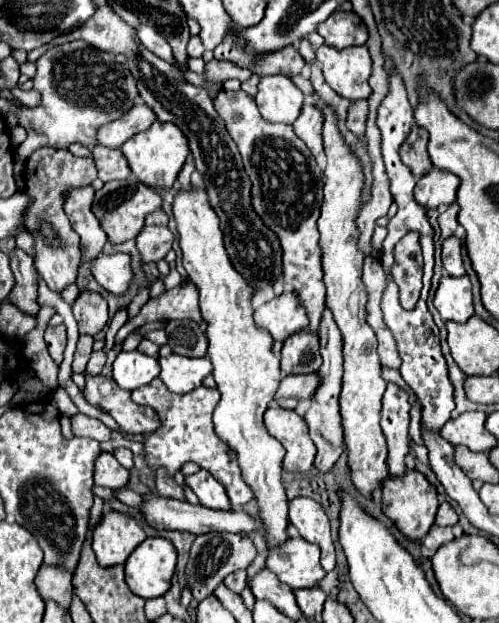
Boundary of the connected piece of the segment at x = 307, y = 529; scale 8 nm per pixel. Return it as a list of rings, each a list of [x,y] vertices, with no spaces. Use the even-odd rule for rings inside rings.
[[[296,497],[290,501],[290,523],[306,541],[320,545],[320,563],[324,571],[332,571],[336,565],[336,555],[330,537],[330,523],[324,509],[314,499]]]

